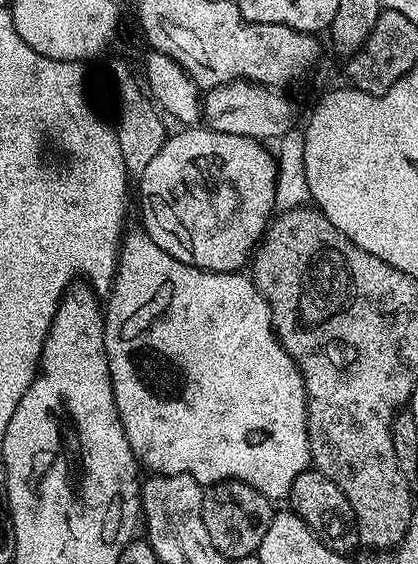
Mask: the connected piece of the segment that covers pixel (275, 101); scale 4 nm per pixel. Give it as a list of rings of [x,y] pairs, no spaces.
[[[250,79],[216,85],[214,89],[206,90],[202,98],[202,124],[208,129],[229,135],[280,139],[297,125],[295,105],[283,93],[286,92],[282,88],[274,85],[259,85]]]

